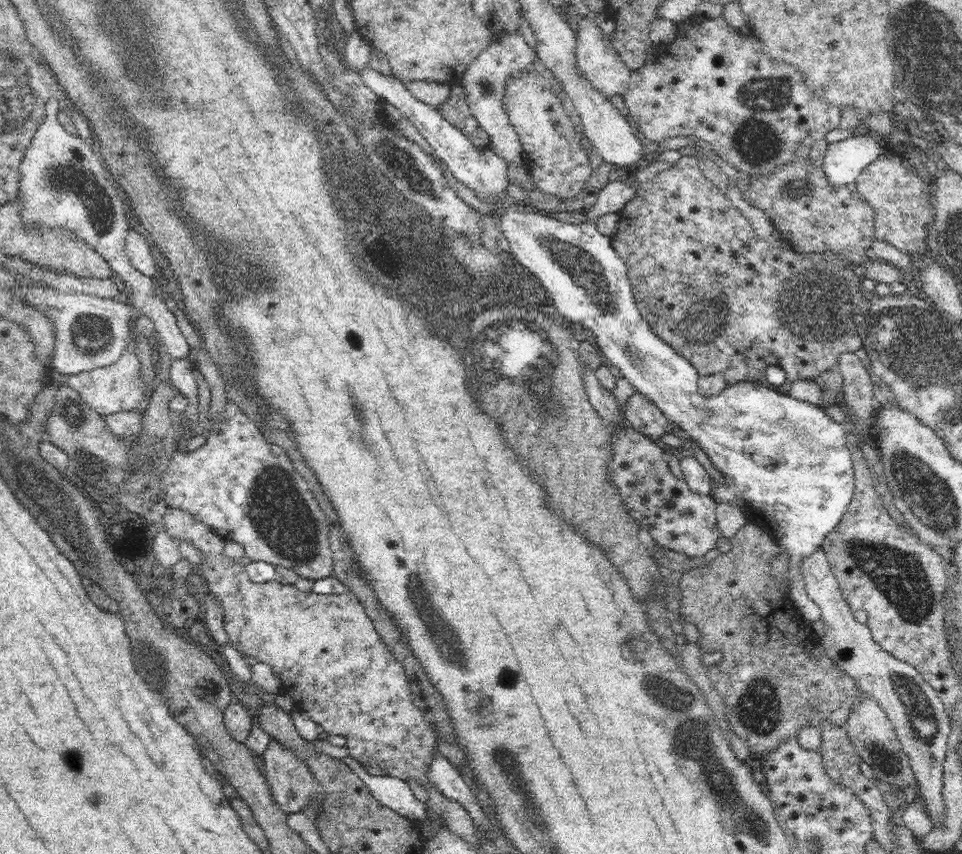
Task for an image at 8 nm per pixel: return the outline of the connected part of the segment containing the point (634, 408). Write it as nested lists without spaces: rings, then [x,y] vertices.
[[[636,390],[628,399],[624,418],[628,419],[640,434],[655,440],[666,433],[674,432],[674,423],[664,415],[660,407],[650,397]]]

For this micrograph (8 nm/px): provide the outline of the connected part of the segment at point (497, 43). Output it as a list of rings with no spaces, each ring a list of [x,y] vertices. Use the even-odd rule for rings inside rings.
[[[500,31],[494,33],[490,46],[483,50],[468,65],[464,77],[461,78],[460,85],[467,97],[467,104],[472,111],[472,115],[485,129],[490,136],[488,147],[499,157],[506,159],[506,163],[511,162],[524,163],[524,152],[520,143],[518,134],[514,131],[514,127],[510,124],[508,115],[504,110],[504,94],[506,94],[506,84],[510,78],[518,76],[518,73],[528,72],[532,67],[537,52],[526,42],[522,33],[516,31]]]

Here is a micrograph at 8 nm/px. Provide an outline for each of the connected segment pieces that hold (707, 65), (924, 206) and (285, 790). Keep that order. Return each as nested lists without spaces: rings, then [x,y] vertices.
[[[694,14],[681,22],[677,22],[677,35],[672,42],[660,43],[654,46],[655,59],[645,63],[642,68],[632,71],[631,80],[627,92],[624,92],[624,101],[629,109],[628,117],[636,127],[637,133],[643,138],[644,142],[662,142],[668,138],[677,136],[689,137],[705,144],[710,144],[712,149],[723,160],[735,167],[740,174],[745,177],[775,171],[783,164],[789,163],[794,159],[804,159],[810,154],[812,146],[819,140],[825,139],[826,135],[834,128],[840,126],[840,114],[843,111],[838,106],[831,106],[828,102],[821,100],[813,89],[807,84],[802,72],[794,66],[780,60],[776,60],[766,51],[762,41],[756,37],[754,31],[744,29],[742,31],[732,31],[728,21],[722,15],[716,18],[707,17],[704,14]]]
[[[902,154],[880,155],[858,175],[854,183],[856,192],[871,204],[874,210],[876,239],[896,245],[903,253],[921,264],[926,258],[926,237],[928,227],[935,222],[935,208],[933,206],[932,190],[934,186],[922,180],[913,167],[903,159]]]
[[[271,738],[270,744],[264,754],[264,774],[268,779],[270,791],[279,807],[288,815],[306,810],[306,804],[316,792],[326,791],[323,785],[315,778],[308,767],[295,757],[293,750],[282,746],[277,740]]]

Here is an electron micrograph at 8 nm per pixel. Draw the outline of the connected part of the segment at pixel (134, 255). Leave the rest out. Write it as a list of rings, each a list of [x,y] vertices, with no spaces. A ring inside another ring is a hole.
[[[130,228],[128,236],[125,238],[125,251],[131,265],[140,273],[147,277],[153,277],[160,263],[152,255],[150,245],[145,236]]]

